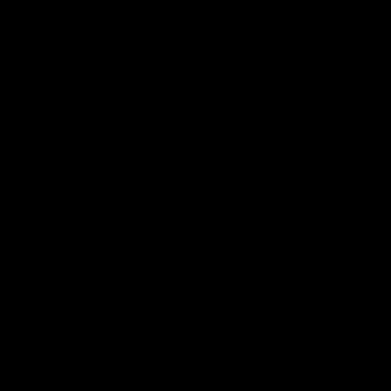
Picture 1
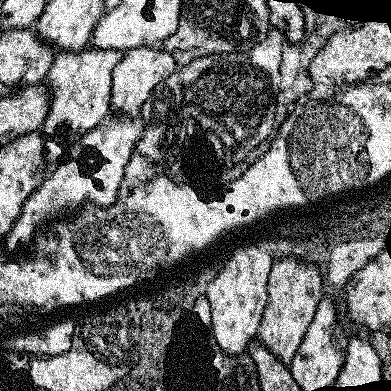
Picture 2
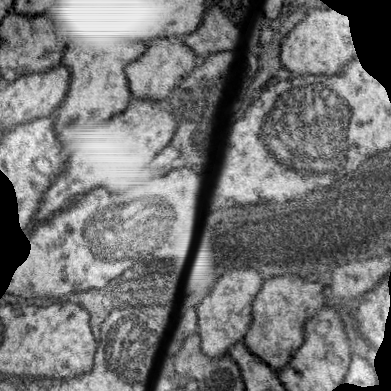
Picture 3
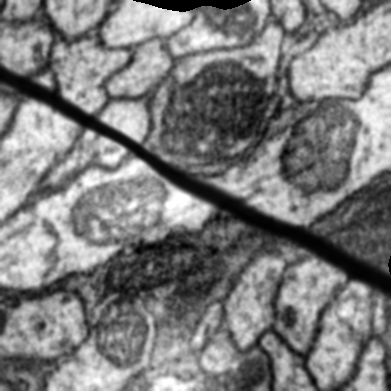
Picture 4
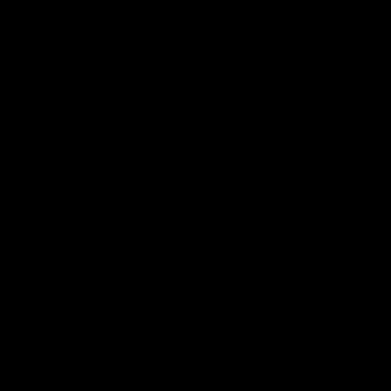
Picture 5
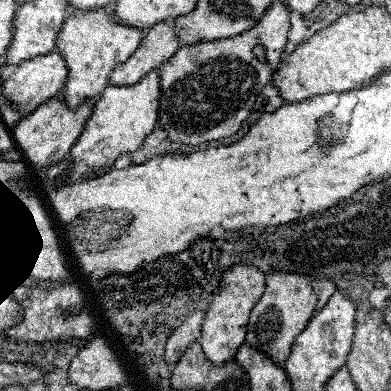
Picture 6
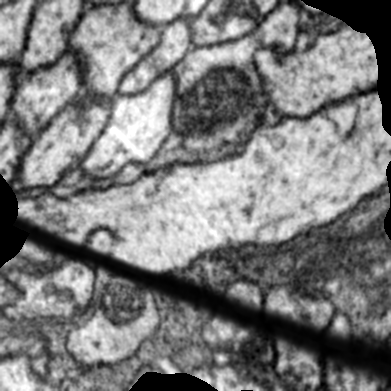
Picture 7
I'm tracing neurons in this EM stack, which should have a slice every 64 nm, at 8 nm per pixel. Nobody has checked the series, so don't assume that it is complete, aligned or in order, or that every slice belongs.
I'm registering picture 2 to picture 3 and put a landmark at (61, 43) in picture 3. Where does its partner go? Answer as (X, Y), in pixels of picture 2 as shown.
(53, 49)

